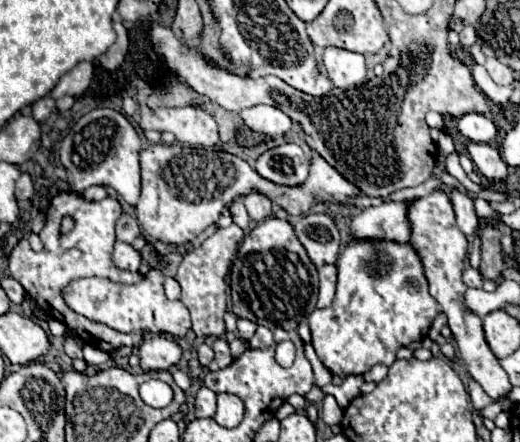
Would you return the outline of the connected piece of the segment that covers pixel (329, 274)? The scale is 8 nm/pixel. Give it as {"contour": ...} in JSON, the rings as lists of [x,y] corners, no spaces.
{"contour":[[[324,265],[318,269],[320,275],[320,297],[318,297],[318,307],[328,307],[334,299],[336,291],[336,265]]]}

